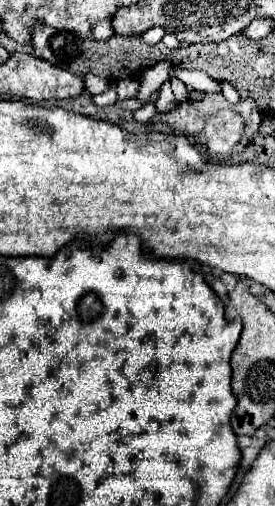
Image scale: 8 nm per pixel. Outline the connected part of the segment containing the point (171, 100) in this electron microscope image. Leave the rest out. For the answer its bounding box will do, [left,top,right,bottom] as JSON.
[161,80,175,113]

